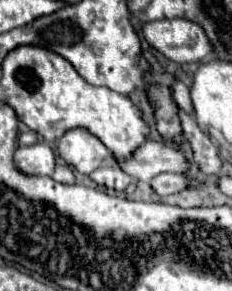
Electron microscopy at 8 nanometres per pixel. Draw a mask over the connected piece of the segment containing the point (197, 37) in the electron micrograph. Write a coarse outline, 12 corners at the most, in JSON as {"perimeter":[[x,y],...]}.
{"perimeter":[[160,19],[146,41],[176,63],[202,61],[214,47],[198,23]]}

